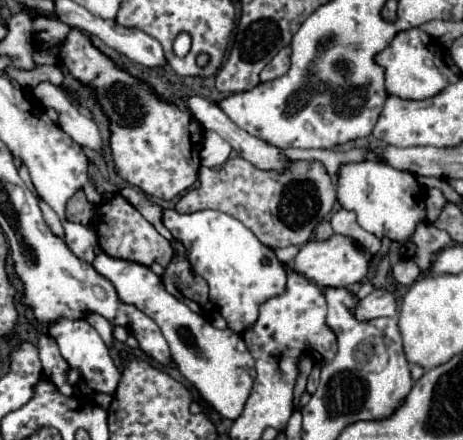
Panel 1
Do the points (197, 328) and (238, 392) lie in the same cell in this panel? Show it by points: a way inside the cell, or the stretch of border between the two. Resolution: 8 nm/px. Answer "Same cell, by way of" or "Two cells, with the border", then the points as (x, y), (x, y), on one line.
Same cell, by way of (235, 392)

